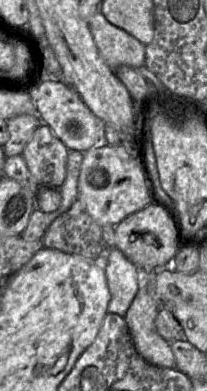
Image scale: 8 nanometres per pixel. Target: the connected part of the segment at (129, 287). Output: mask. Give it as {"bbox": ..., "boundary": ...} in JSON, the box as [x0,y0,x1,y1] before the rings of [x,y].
{"bbox":[103,248,139,317],"boundary":[[[105,248],[103,264],[111,294],[107,311],[124,317],[139,289],[138,268],[118,248]]]}

